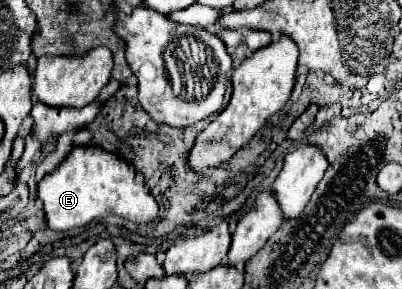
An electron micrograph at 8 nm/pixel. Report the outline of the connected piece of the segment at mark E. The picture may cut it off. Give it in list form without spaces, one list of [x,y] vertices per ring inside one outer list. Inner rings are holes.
[[[73,146],[69,154],[63,158],[63,162],[53,172],[45,174],[43,180],[39,180],[39,200],[43,202],[45,218],[51,230],[81,228],[93,218],[103,218],[103,216],[121,216],[137,224],[149,224],[157,218],[157,210],[159,210],[151,192],[143,184],[135,182],[135,170],[115,152],[107,152],[97,146]]]

